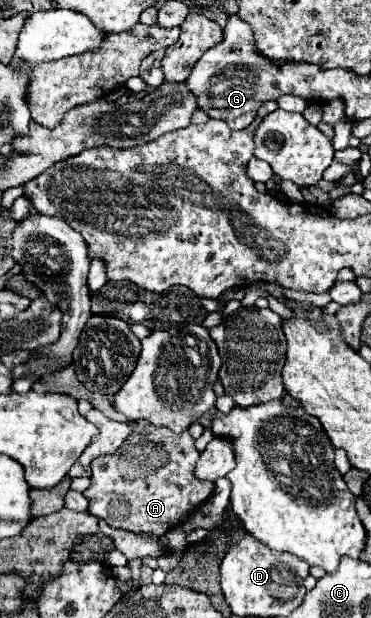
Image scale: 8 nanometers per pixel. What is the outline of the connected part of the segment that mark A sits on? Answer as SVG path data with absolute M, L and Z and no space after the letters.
M136 421L130 427L132 427L132 433L118 453L94 461L90 471L92 485L84 491L84 497L90 503L88 511L104 519L114 529L164 535L172 527L180 525L180 521L186 519L194 509L198 509L198 505L202 505L210 497L210 493L214 491L214 485L206 485L206 481L198 481L194 477L194 465L200 453L196 451L194 439L190 437L188 431L176 435L176 433L170 433L170 429L158 429L148 421Z

